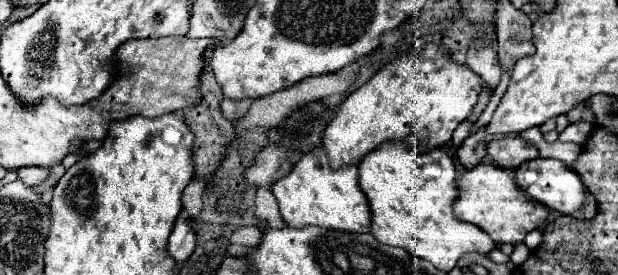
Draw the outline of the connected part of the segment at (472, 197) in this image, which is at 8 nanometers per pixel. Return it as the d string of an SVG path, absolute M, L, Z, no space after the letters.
M479 163L471 169L461 167L457 171L455 187L457 187L459 195L451 205L453 215L461 221L469 221L469 223L477 225L497 245L503 245L503 243L517 245L517 243L521 243L529 231L543 227L543 223L547 219L547 209L543 205L535 205L525 195L521 195L515 179L507 177L493 163Z

